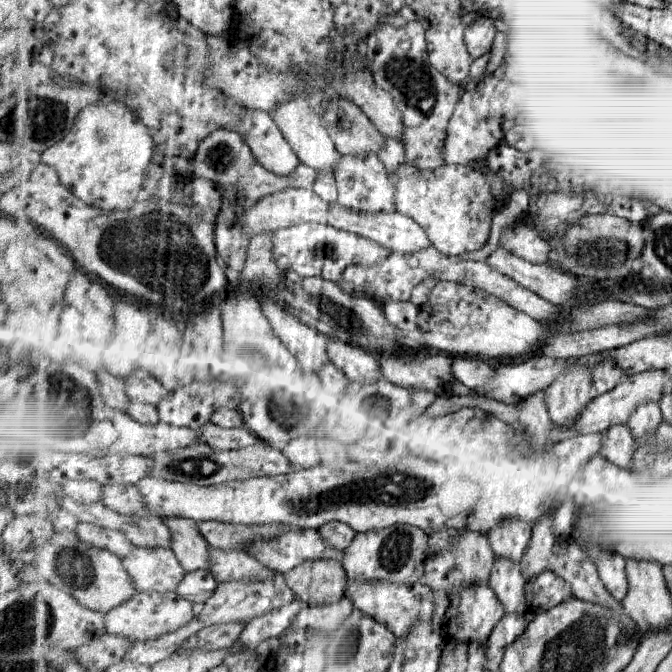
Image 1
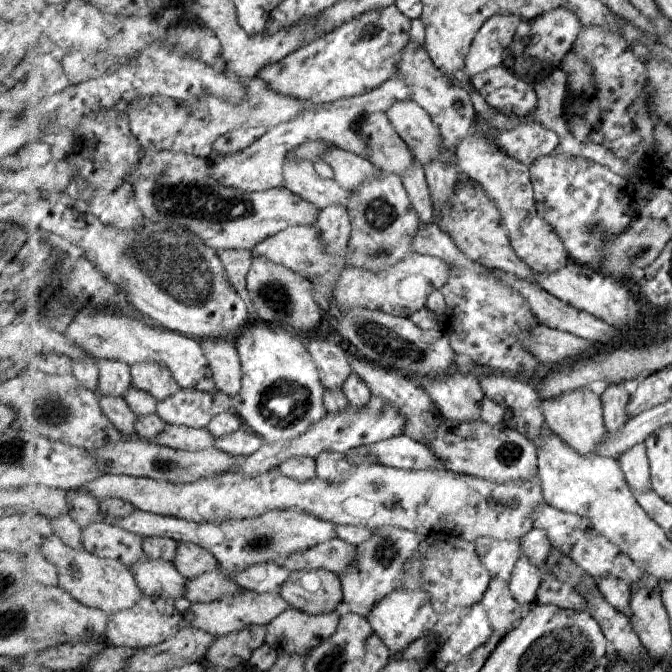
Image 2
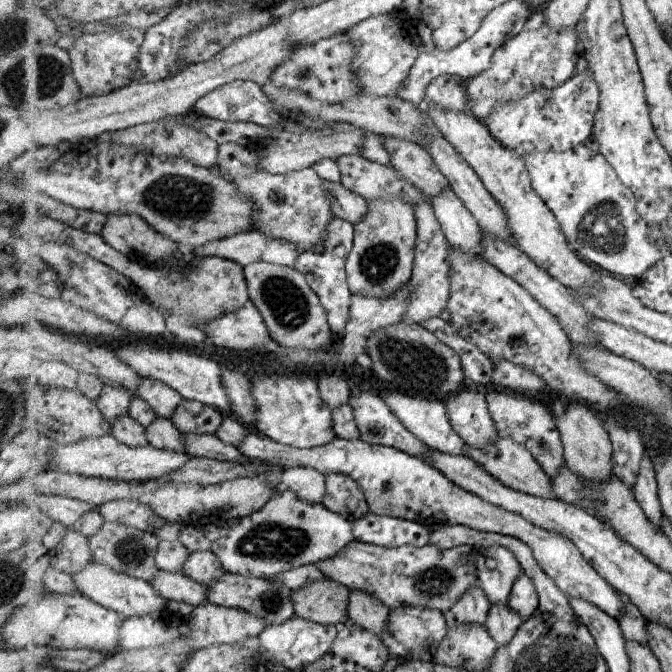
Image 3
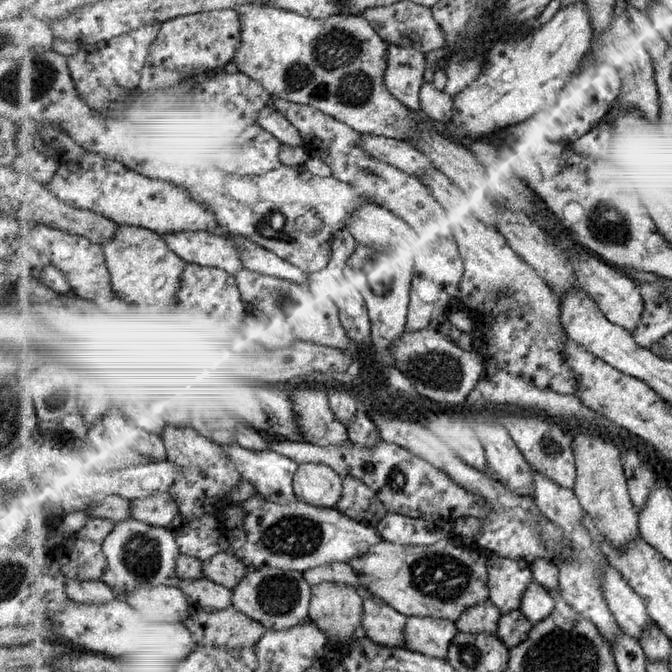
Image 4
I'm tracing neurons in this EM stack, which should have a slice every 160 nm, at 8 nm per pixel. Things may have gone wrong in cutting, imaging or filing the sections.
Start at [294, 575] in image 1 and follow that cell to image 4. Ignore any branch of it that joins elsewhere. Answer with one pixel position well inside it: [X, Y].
[339, 610]

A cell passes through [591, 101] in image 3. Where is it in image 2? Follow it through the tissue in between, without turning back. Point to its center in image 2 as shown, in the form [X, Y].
[517, 132]

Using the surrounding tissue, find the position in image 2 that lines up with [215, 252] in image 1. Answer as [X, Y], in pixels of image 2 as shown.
[224, 254]

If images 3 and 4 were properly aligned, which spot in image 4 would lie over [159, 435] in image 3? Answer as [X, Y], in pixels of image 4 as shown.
[163, 429]

